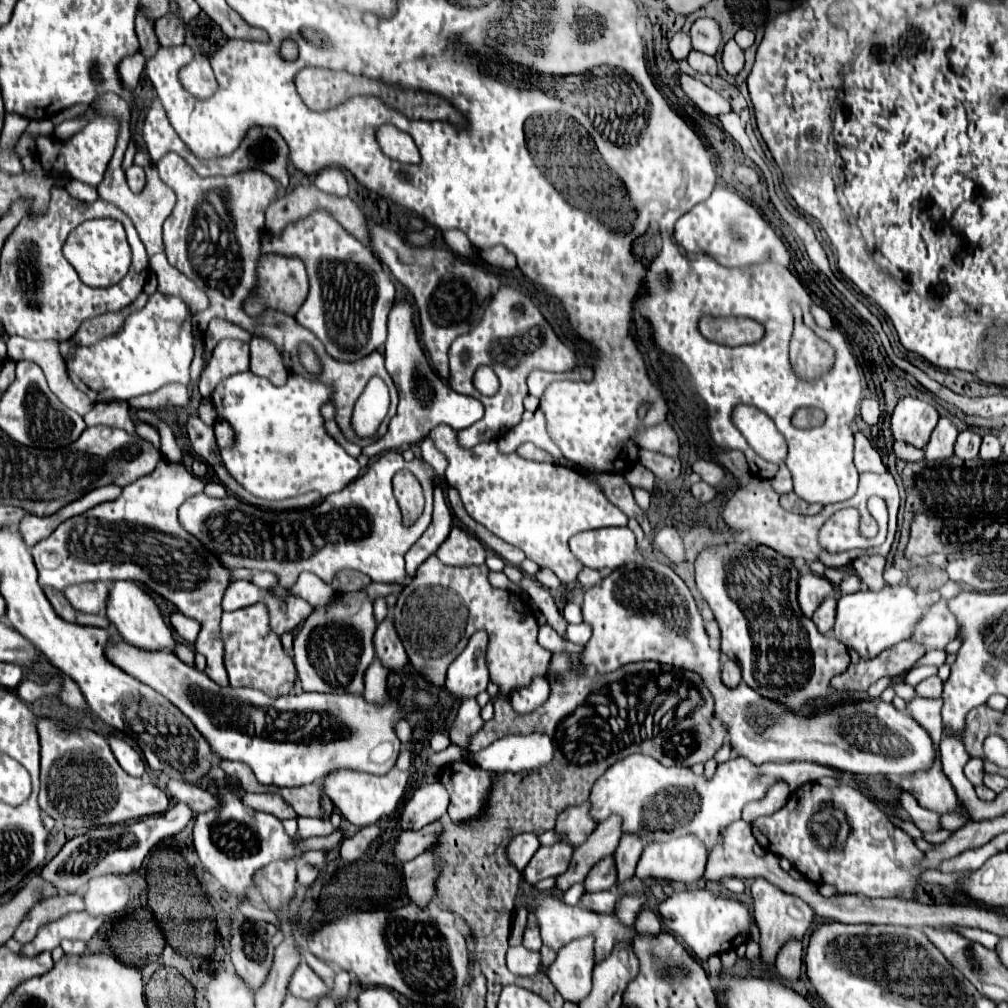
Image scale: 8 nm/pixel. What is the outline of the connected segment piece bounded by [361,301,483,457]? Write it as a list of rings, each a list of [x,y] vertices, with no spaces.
[[[407,301],[397,303],[389,313],[389,337],[385,343],[385,367],[387,367],[389,375],[393,377],[395,387],[399,391],[399,407],[397,407],[397,415],[389,423],[387,435],[369,447],[363,447],[363,451],[361,451],[363,455],[375,457],[387,449],[399,449],[399,447],[409,447],[411,443],[419,443],[421,439],[425,439],[429,435],[431,429],[435,429],[441,423],[451,425],[453,429],[459,431],[459,429],[473,425],[475,421],[479,421],[483,417],[481,401],[477,401],[469,395],[459,395],[453,389],[449,389],[445,385],[445,381],[441,381],[437,377],[437,373],[433,371],[433,367],[429,365],[421,345],[417,341],[415,327],[413,327],[413,309]]]

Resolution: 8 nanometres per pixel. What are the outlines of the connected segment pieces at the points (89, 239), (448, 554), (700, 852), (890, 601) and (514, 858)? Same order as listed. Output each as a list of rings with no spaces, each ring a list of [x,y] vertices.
[[[93,219],[81,223],[71,231],[63,247],[63,255],[75,267],[81,281],[89,287],[109,287],[119,283],[131,265],[131,249],[125,239],[123,225],[115,219]]]
[[[453,525],[449,537],[437,549],[437,557],[445,565],[469,567],[469,565],[483,565],[485,557],[487,557],[487,551],[477,537],[473,537],[465,529]]]
[[[697,837],[671,839],[665,845],[653,843],[645,847],[637,863],[635,877],[639,877],[641,881],[657,879],[693,885],[701,879],[705,861],[707,853]]]
[[[909,585],[893,589],[885,587],[879,593],[863,589],[853,595],[843,595],[837,601],[837,615],[831,635],[845,647],[857,651],[861,659],[871,659],[877,657],[883,649],[909,639],[913,625],[917,623],[917,617],[921,617],[921,613],[925,613],[925,607],[917,601],[917,595]]]
[[[521,833],[517,837],[513,837],[505,849],[509,863],[517,869],[523,871],[525,865],[531,861],[531,857],[535,855],[535,851],[539,849],[539,841],[537,835],[533,833]]]

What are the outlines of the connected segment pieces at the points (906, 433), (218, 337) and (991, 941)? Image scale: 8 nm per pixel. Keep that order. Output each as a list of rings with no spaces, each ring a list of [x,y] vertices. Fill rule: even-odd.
[[[917,397],[901,399],[891,415],[891,435],[895,441],[923,449],[937,425],[937,411]]]
[[[211,319],[209,327],[207,327],[205,335],[203,335],[205,353],[211,355],[211,351],[215,349],[215,345],[217,345],[219,341],[227,339],[227,337],[239,339],[239,341],[245,341],[245,343],[251,341],[251,335],[249,335],[245,329],[241,329],[241,327],[233,325],[233,323],[229,323],[229,321],[223,321],[223,319]]]
[[[955,929],[955,931],[961,933],[963,937],[969,937],[969,939],[977,941],[977,943],[989,947],[989,949],[995,949],[995,945],[999,943],[999,937],[997,935],[991,935],[987,931],[979,931],[979,929]]]

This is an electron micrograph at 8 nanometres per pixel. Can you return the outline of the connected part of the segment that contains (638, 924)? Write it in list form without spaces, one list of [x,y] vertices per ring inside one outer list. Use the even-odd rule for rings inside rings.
[[[641,909],[639,917],[635,921],[635,929],[639,933],[651,933],[651,935],[659,935],[661,931],[661,919],[657,913],[653,913],[651,909]]]

